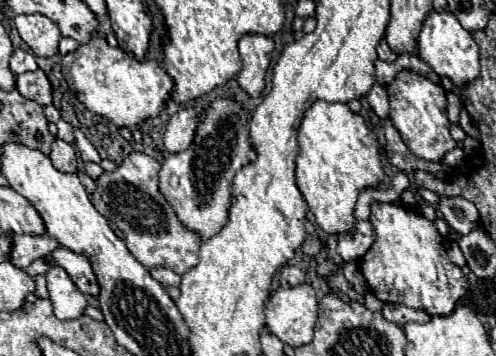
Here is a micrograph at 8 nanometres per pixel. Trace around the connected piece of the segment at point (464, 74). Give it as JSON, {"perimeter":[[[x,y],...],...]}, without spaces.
{"perimeter":[[[431,13],[419,35],[419,57],[441,77],[449,77],[455,85],[469,85],[479,77],[479,47],[471,33],[449,13]]]}

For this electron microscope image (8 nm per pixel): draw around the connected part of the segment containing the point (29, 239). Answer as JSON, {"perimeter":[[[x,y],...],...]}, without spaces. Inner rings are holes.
{"perimeter":[[[9,233],[9,235],[13,239],[9,261],[15,267],[19,267],[19,269],[25,269],[35,259],[45,257],[55,247],[59,247],[59,243],[53,237],[49,237],[49,235],[41,235],[41,237],[35,237],[35,235],[17,235],[17,233]]]}

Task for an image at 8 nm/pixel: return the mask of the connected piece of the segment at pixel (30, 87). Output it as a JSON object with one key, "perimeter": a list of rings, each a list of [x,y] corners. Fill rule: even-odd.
{"perimeter":[[[37,69],[37,71],[31,71],[31,73],[23,73],[23,75],[17,75],[17,83],[15,83],[17,91],[27,97],[27,99],[33,99],[37,101],[39,105],[51,105],[51,83],[47,79],[47,75]]]}

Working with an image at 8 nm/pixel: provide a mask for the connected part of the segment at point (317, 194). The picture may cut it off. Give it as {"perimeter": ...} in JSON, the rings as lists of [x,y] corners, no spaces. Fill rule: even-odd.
{"perimeter":[[[315,101],[305,113],[299,127],[299,157],[297,157],[297,187],[303,193],[317,225],[327,235],[351,235],[355,227],[355,203],[363,189],[383,183],[385,173],[379,159],[381,147],[377,135],[363,119],[345,103]]]}

